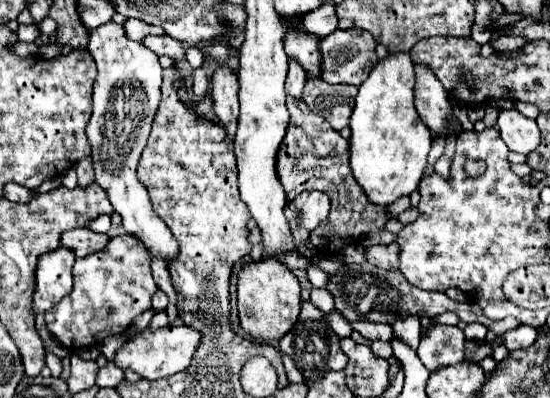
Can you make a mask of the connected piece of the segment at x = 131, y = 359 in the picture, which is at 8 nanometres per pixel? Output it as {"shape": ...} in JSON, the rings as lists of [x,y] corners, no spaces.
{"shape":[[[163,327],[163,329],[147,329],[133,339],[129,339],[121,349],[117,349],[113,363],[119,365],[121,369],[131,369],[139,373],[145,379],[161,379],[175,375],[179,371],[185,371],[189,367],[189,361],[199,347],[201,333],[195,331],[193,327]]]}

